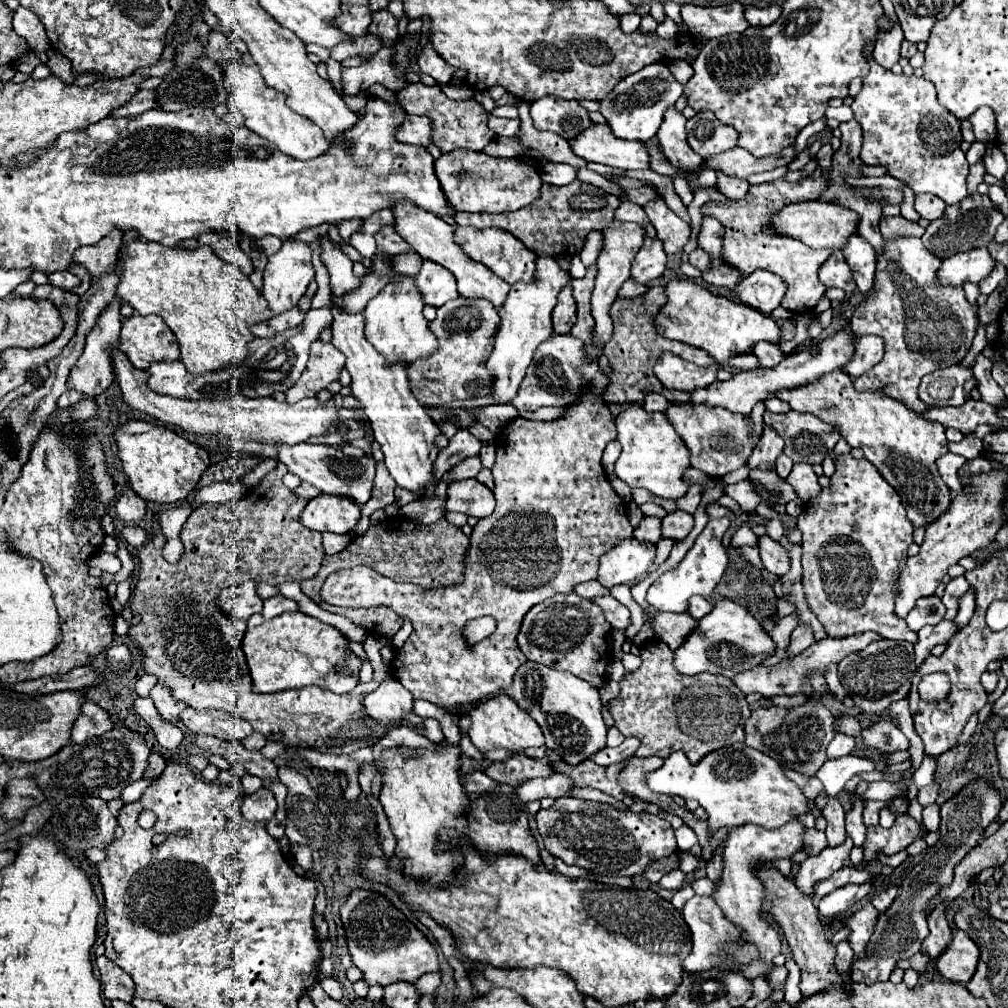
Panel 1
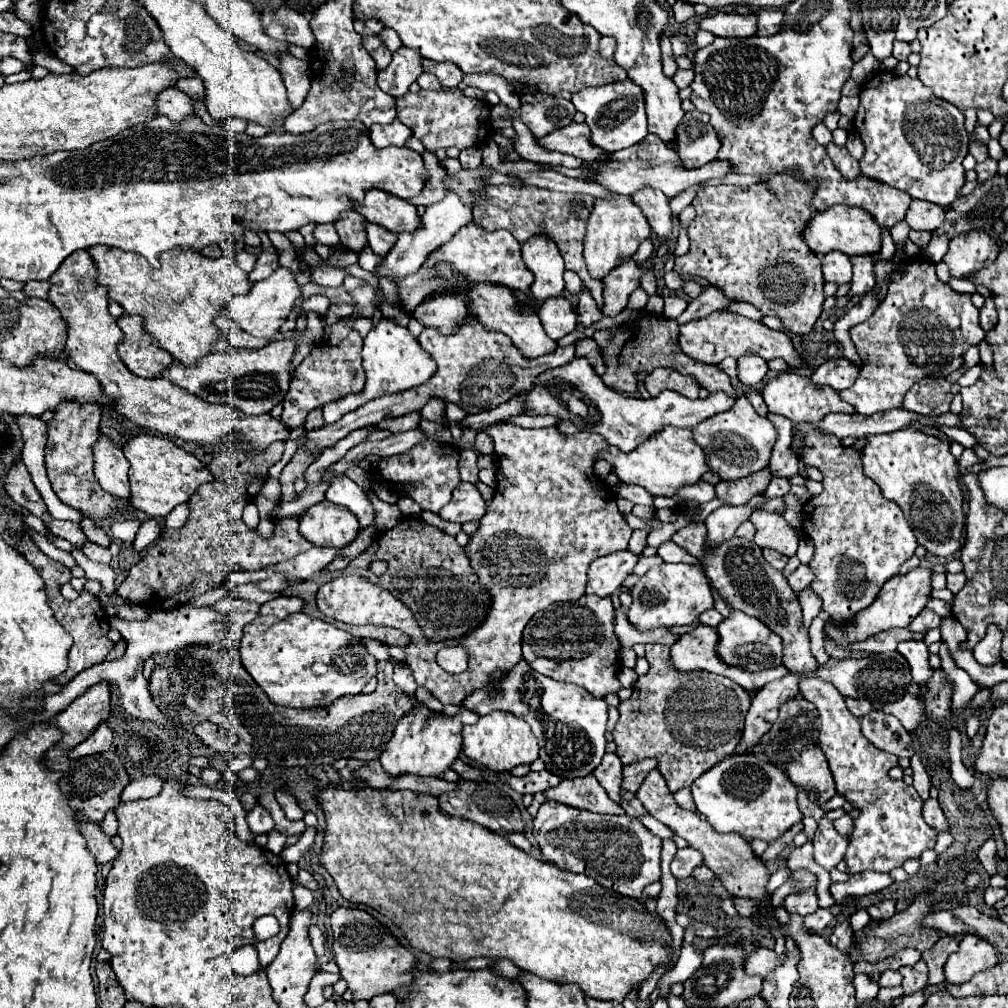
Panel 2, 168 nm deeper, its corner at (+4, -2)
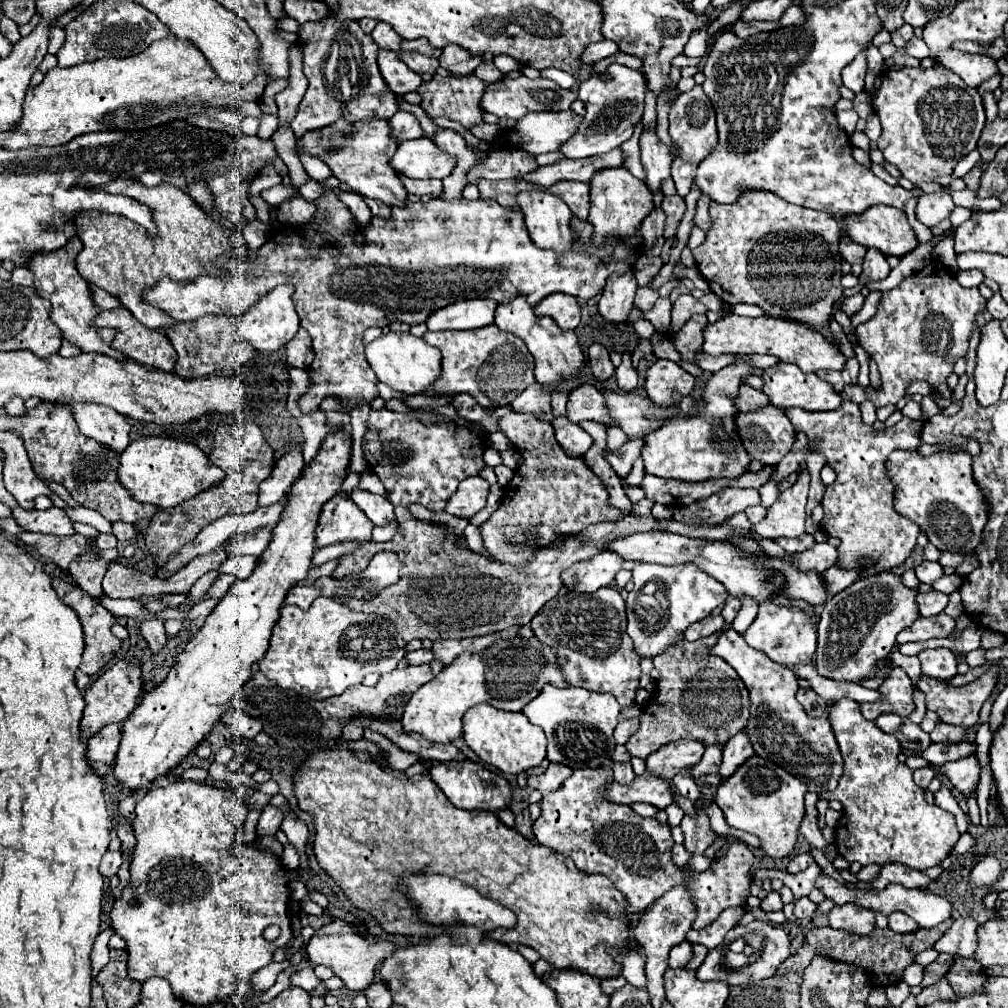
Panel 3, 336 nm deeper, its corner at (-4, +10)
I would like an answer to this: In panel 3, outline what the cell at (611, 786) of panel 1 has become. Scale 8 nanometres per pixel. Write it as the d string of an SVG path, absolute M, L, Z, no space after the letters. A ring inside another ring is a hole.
M699 741L667 743L645 759L647 771L661 779L673 779L681 769L695 765L701 759L703 751L705 747Z

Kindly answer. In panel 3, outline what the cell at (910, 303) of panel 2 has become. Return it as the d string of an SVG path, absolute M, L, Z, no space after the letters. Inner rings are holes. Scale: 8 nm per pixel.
M939 263L939 269L935 265L929 265L921 271L917 271L915 275L907 277L903 285L885 291L881 305L875 313L875 317L871 317L867 323L861 323L855 329L855 335L859 339L859 345L877 361L879 365L879 375L881 375L881 385L875 389L871 385L863 387L859 383L855 385L847 385L845 387L845 397L849 401L855 403L863 403L863 401L871 401L875 407L883 407L889 403L899 403L905 395L911 383L915 381L927 381L927 383L943 383L943 387L947 387L945 379L947 375L953 371L953 365L957 359L965 357L967 349L969 349L969 337L971 333L977 329L977 313L985 309L985 299L981 297L977 287L965 289L961 287L953 273L949 273L945 269L945 265Z

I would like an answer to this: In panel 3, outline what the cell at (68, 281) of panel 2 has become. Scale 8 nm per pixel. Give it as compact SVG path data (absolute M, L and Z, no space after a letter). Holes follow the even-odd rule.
M73 239L67 247L63 247L63 251L53 251L51 255L35 255L35 259L31 259L31 263L27 263L27 267L35 273L35 289L39 291L39 295L43 295L45 299L51 301L51 305L53 305L51 319L61 329L61 333L67 341L71 341L73 345L77 345L81 351L87 351L87 353L101 353L101 355L109 355L117 361L129 361L125 355L121 355L121 351L111 347L115 333L117 333L115 329L91 325L95 321L95 317L99 315L99 309L93 303L93 293L89 289L89 283L79 275L79 271L75 267L75 259L81 253L81 249L83 249L81 239Z

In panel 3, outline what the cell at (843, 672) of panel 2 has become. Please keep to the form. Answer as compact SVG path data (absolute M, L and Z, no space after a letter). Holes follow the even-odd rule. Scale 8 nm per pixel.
M741 731L739 735L731 737L727 741L727 745L723 747L723 763L721 763L721 777L725 779L727 775L731 775L731 771L735 771L735 767L739 767L739 763L743 763L745 759L749 759L755 751L751 745L751 739L747 739L749 735L745 731Z

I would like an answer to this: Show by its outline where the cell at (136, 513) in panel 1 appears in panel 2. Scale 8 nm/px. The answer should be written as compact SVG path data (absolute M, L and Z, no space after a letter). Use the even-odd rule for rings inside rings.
M99 435L93 445L93 467L95 479L103 491L117 497L129 497L129 463L123 451L107 435Z

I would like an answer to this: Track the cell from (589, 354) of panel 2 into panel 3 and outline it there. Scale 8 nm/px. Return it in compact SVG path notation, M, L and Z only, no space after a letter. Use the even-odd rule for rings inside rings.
M599 343L591 345L589 351L587 351L587 359L589 359L591 373L595 375L595 379L599 383L607 381L615 373L615 367L613 367L613 363L609 359L609 353L607 353L607 349L603 345L599 345Z

